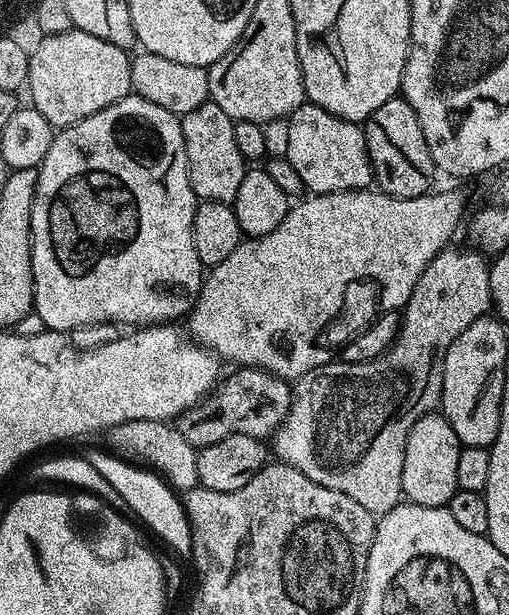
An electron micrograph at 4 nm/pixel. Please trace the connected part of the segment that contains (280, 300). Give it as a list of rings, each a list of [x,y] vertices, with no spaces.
[[[359,190],[323,192],[299,199],[276,230],[243,239],[236,250],[224,258],[224,262],[205,273],[198,301],[188,313],[190,339],[223,361],[231,360],[234,366],[261,368],[263,372],[271,372],[287,382],[297,380],[322,364],[331,363],[332,357],[317,352],[310,340],[314,340],[314,332],[322,328],[322,320],[338,308],[338,296],[342,296],[342,292],[310,292],[314,274],[318,276],[322,268],[326,268],[326,260],[342,260],[344,256],[376,258],[372,260],[376,262],[372,268],[382,274],[382,282],[398,282],[398,292],[386,292],[386,304],[394,304],[399,310],[405,308],[416,282],[420,282],[420,274],[424,274],[428,262],[432,262],[432,258],[453,241],[450,239],[462,215],[463,220],[467,215],[466,200],[460,193],[438,191],[431,190],[416,198],[396,198],[377,190]]]

